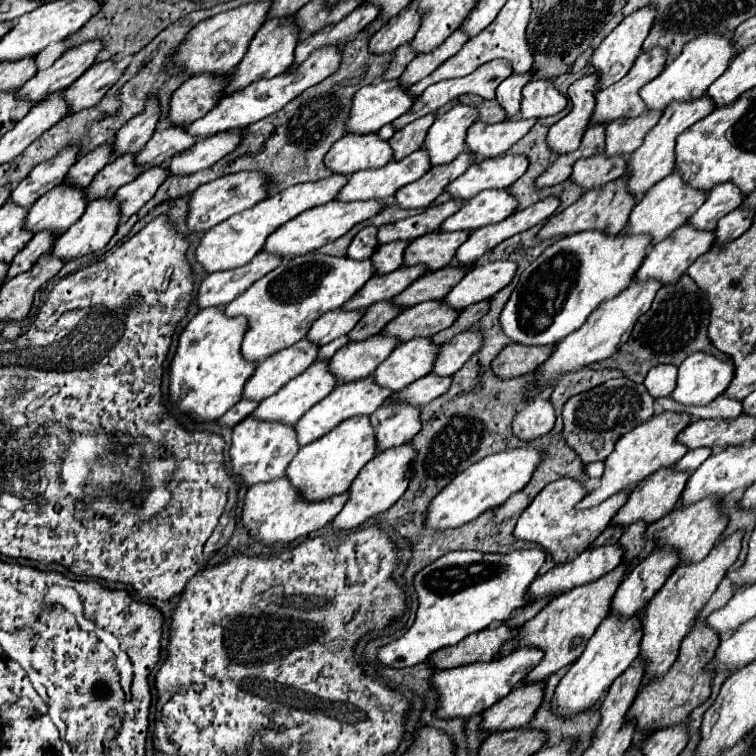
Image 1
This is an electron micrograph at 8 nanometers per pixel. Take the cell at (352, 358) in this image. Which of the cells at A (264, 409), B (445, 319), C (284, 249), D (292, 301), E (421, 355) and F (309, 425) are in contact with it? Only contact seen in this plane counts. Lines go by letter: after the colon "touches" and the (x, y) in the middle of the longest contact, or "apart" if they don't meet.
A: touches (331, 373)
B: touches (389, 336)
C: apart
D: apart
E: touches (384, 359)
F: touches (354, 381)

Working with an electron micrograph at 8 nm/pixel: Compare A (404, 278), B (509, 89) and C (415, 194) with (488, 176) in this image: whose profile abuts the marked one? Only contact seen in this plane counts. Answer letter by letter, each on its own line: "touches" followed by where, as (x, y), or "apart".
A: apart
B: apart
C: touches (459, 175)

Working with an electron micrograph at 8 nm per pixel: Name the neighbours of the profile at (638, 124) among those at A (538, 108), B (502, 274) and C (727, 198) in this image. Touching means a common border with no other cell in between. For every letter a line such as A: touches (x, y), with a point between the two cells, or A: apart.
A: apart
B: apart
C: apart

